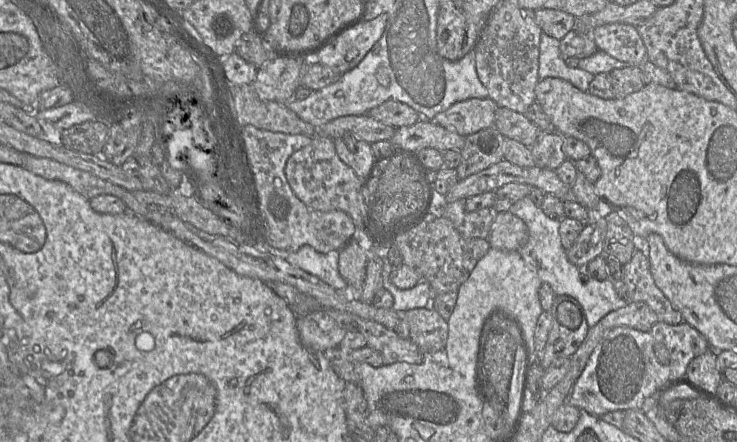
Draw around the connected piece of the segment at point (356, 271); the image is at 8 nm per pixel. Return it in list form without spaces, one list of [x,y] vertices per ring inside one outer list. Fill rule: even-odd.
[[[355,236],[339,250],[338,269],[348,286],[362,294],[366,279],[367,257]]]

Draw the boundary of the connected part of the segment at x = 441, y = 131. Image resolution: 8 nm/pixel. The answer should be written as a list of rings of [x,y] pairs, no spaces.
[[[420,119],[412,126],[396,128],[390,139],[393,152],[415,153],[422,148],[461,151],[465,137],[427,119]]]

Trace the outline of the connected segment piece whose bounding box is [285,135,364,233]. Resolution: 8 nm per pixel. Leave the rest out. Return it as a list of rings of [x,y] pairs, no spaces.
[[[315,135],[309,145],[289,157],[285,176],[296,197],[308,208],[319,211],[344,211],[354,222],[357,233],[362,231],[363,217],[359,206],[359,193],[364,182],[340,160],[333,139]]]

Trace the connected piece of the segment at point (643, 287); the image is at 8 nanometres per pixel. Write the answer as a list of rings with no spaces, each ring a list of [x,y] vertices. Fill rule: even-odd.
[[[636,250],[631,260],[623,265],[623,281],[627,286],[627,302],[643,302],[647,304],[657,315],[658,321],[670,325],[677,325],[683,322],[683,316],[680,311],[675,309],[669,299],[657,287],[653,279],[650,262],[646,250]]]

